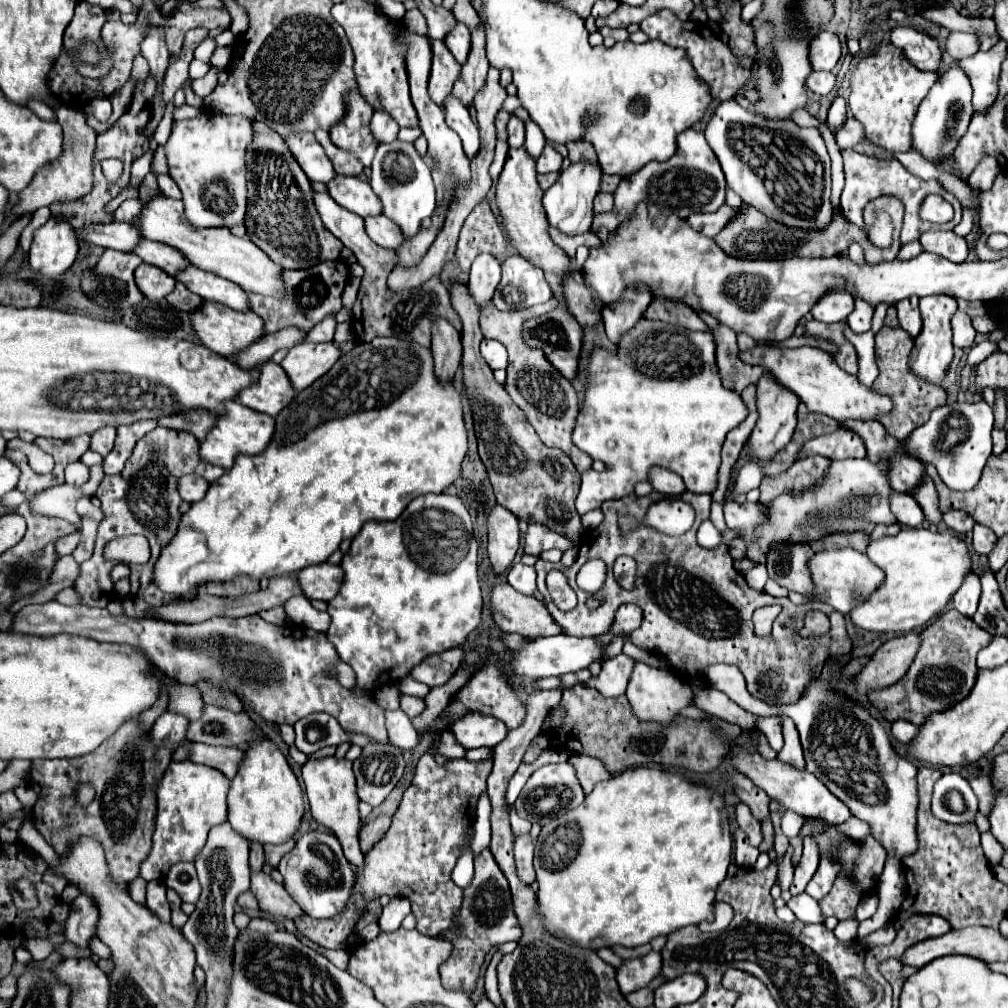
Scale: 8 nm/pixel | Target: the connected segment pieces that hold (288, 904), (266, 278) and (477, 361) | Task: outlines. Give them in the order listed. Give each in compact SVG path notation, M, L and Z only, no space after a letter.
M254 870L250 874L250 880L252 880L252 888L250 890L256 894L258 904L260 904L262 910L272 912L272 914L280 914L280 916L290 918L290 920L294 920L296 916L302 916L300 908L288 896L284 886L274 882L270 874L266 874L262 870L258 870L258 872Z
M162 194L150 198L148 202L142 204L136 228L144 238L164 242L180 250L184 256L188 256L190 264L206 272L214 272L226 280L232 280L240 284L246 292L256 292L264 296L280 296L282 292L280 284L282 268L274 264L248 236L238 238L228 228L194 228L190 220L186 220L184 216L182 200L172 200Z
M466 286L452 290L452 306L462 320L462 368L464 386L470 396L474 428L478 438L478 454L486 466L498 504L510 508L526 524L544 524L550 530L576 542L582 534L580 514L576 512L574 500L580 490L580 472L574 468L570 458L558 448L548 448L528 424L524 412L514 404L502 384L494 380L494 374L486 360L480 356L482 332L478 328L478 308L472 304Z

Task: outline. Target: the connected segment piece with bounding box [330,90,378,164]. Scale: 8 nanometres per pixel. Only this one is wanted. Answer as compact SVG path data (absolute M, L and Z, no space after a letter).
M358 90L344 94L346 114L344 118L330 128L330 138L336 146L356 152L362 164L372 164L378 142L370 130L370 120L374 108L364 100Z

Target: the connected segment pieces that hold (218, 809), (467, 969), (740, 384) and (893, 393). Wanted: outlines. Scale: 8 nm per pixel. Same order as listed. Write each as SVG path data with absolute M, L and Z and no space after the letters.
M190 760L170 762L156 788L158 808L154 820L154 836L148 858L140 864L144 880L162 880L168 868L176 862L194 862L194 856L206 844L212 826L226 820L226 792L230 780L210 766L200 766Z
M488 848L480 856L474 858L474 880L464 890L464 902L462 902L458 920L460 920L460 924L464 924L466 938L462 938L462 934L454 934L450 930L444 932L444 936L454 942L454 950L452 950L452 956L448 958L448 962L444 962L440 966L440 974L442 974L442 982L446 988L472 992L476 986L478 970L484 962L484 956L490 952L490 948L496 944L504 944L508 940L518 942L522 938L522 926L518 924L518 918L514 914L512 892L510 892L508 880L502 876L500 868Z
M718 324L714 330L710 330L716 340L716 364L720 370L720 380L724 388L742 392L746 386L756 384L764 368L750 366L738 360L738 344L736 344L736 332L724 324Z
M882 326L882 330L876 334L876 362L880 368L878 378L872 384L872 390L878 394L884 394L892 400L892 410L886 412L884 416L878 418L878 422L886 428L886 432L890 436L894 436L896 440L908 442L908 434L912 434L916 428L920 428L920 424L924 424L932 412L932 408L940 406L946 402L946 390L944 388L936 388L934 384L924 384L922 380L916 380L916 376L912 376L912 372L908 372L908 356L912 350L912 336L908 336L908 332L904 332L902 328L886 328Z

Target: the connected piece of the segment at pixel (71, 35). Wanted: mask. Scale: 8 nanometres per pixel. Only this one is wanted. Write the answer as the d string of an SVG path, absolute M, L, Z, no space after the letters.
M78 2L76 14L64 32L64 46L76 48L84 38L100 40L100 28L108 20L108 12L96 4Z

